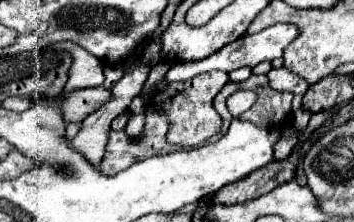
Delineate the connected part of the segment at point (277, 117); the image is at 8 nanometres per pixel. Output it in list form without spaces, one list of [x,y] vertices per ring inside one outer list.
[[[251,75],[247,81],[228,81],[223,86],[223,89],[215,95],[213,107],[215,107],[215,111],[223,119],[223,127],[219,131],[219,137],[227,131],[229,121],[233,119],[231,113],[227,111],[227,103],[225,101],[237,89],[249,89],[249,91],[257,93],[255,105],[241,115],[243,121],[251,121],[255,125],[271,127],[271,125],[283,125],[283,123],[287,123],[291,119],[291,99],[293,99],[293,95],[287,93],[287,91],[275,91],[275,89],[271,89],[271,85],[267,81],[267,75]]]

